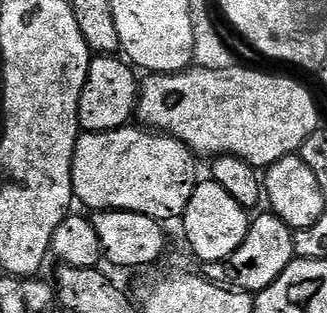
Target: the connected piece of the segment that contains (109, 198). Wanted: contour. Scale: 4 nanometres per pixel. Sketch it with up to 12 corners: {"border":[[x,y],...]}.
{"border":[[145,127],[82,132],[73,196],[169,223],[195,154]]}

